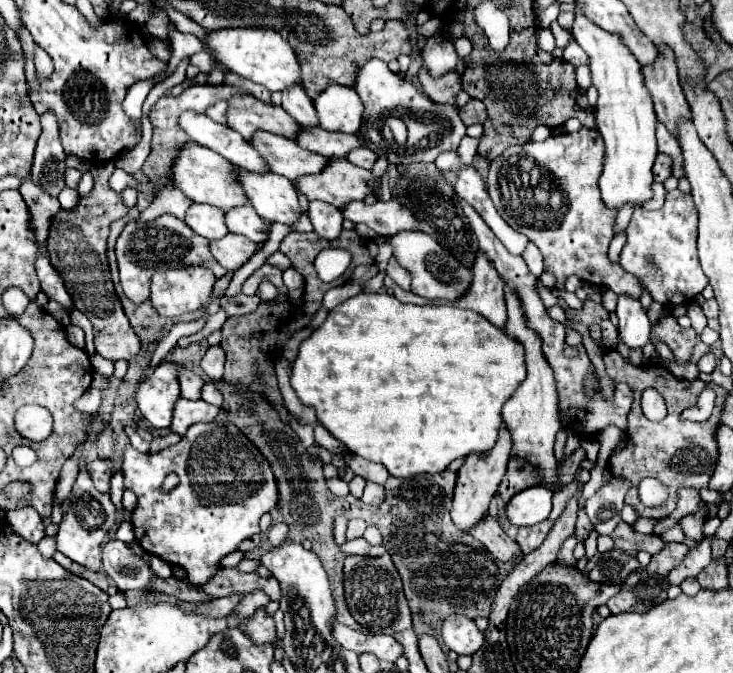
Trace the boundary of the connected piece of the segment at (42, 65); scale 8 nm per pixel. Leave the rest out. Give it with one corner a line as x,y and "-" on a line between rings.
42,47
34,49
34,65
38,73
50,73
50,57
44,53

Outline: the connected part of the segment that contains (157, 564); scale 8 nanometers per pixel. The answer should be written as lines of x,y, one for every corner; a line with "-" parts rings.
151,555
150,563
150,567
161,579
167,580
172,576
171,565
166,563
163,559
160,559
160,557

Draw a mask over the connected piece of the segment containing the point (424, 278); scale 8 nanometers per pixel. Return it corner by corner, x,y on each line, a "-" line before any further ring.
406,231
400,235
394,235
390,239
394,247
394,257
404,265
412,275
412,287
410,291
414,295
420,295
424,299
444,299
444,301
458,301
466,295
470,283
472,283
472,269
462,265
452,253
448,253
436,239
432,239
426,233
420,231

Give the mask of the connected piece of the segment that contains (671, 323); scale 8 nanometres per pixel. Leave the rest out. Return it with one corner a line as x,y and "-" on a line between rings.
664,317
660,319
658,325
652,327
652,335
656,335
660,341
664,341
670,347
676,363
680,365
690,363
692,349
698,339
696,333
684,333
684,329
676,323
674,317

